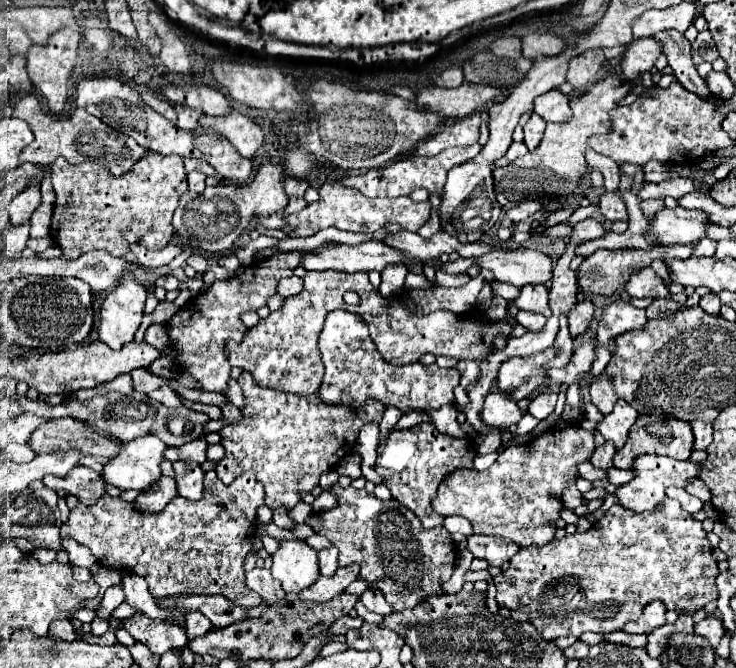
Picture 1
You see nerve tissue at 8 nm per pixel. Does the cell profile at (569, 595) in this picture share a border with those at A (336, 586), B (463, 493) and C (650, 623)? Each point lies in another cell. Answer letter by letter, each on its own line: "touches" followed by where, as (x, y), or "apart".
A: apart
B: touches (538, 544)
C: touches (643, 609)

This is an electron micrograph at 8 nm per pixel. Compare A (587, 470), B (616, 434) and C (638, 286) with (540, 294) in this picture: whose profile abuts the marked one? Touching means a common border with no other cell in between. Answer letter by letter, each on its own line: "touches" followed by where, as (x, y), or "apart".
A: apart
B: apart
C: apart

